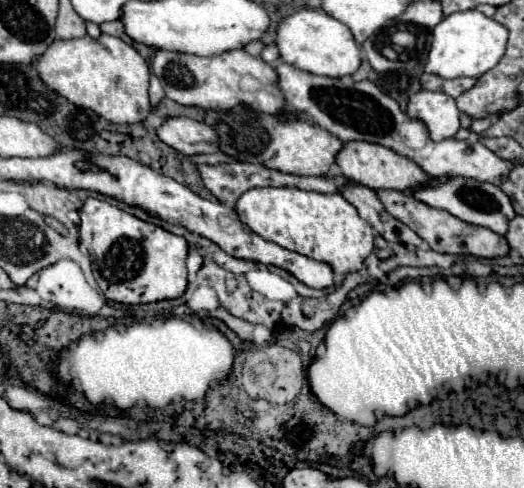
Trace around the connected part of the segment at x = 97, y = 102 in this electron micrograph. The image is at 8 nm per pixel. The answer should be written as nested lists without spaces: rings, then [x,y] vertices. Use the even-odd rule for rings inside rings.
[[[101,34],[99,38],[57,40],[35,64],[41,80],[75,106],[89,108],[113,124],[137,124],[151,112],[149,66],[145,58],[121,38]]]

